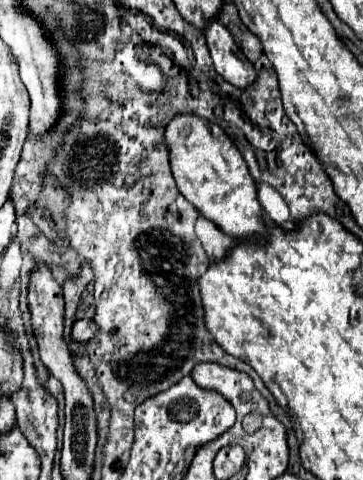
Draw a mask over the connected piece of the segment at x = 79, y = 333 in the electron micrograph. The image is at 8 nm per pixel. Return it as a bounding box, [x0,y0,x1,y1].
[71,318,97,342]

